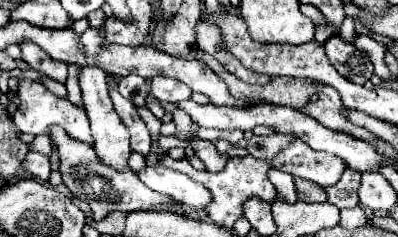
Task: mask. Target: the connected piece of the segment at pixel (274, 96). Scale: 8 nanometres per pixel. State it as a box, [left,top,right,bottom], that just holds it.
[195,53,321,109]

